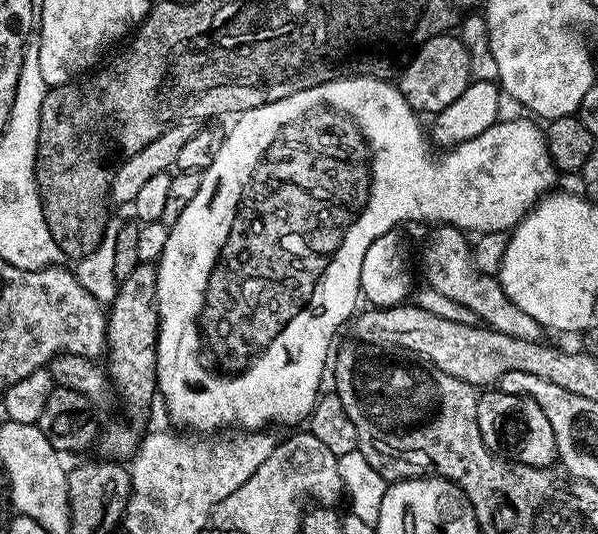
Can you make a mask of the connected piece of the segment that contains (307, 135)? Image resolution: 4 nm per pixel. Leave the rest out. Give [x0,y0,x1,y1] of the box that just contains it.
[155,76,559,432]

